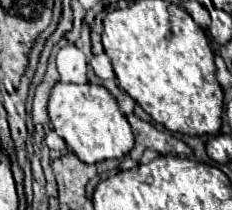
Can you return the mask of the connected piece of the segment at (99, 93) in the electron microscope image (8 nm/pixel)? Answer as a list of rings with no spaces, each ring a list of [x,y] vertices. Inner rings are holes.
[[[56,83],[52,87],[50,101],[48,101],[48,115],[54,125],[54,131],[66,141],[72,153],[84,163],[120,159],[134,147],[134,135],[130,123],[120,113],[112,93],[102,85]]]

